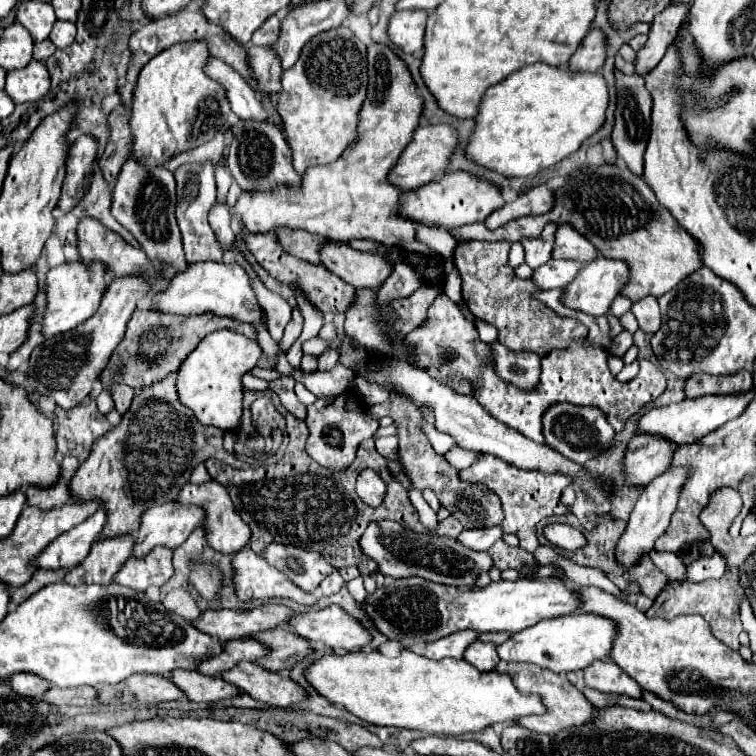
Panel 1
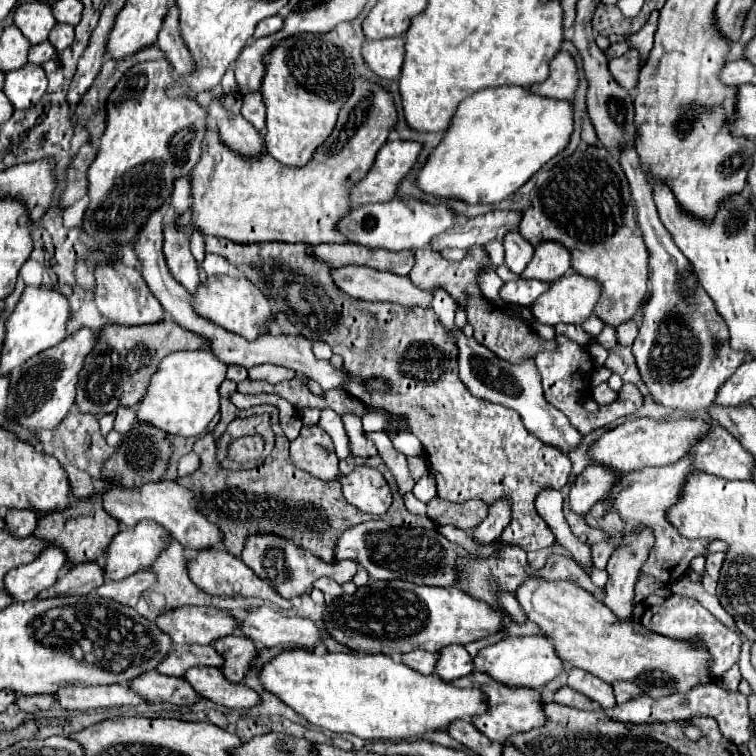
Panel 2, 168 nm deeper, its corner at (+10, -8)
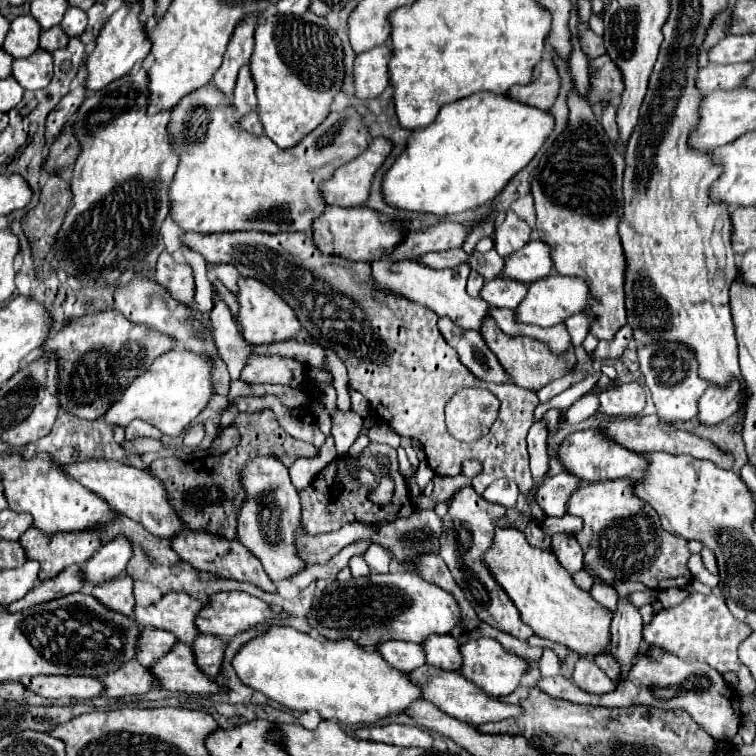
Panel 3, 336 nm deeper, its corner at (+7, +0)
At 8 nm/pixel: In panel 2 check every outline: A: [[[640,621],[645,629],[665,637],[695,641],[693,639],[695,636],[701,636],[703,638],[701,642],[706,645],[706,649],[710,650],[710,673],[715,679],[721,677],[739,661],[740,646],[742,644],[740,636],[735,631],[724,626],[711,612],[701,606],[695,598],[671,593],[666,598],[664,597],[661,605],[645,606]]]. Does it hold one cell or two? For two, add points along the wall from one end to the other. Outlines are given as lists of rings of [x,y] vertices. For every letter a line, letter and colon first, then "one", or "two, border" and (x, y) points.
A: one

